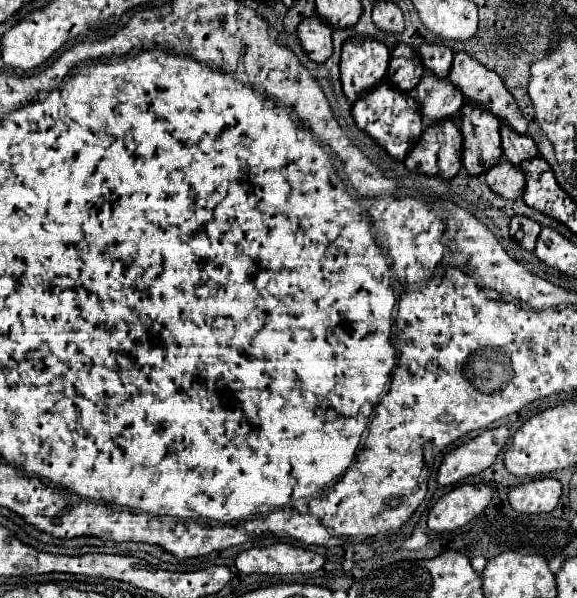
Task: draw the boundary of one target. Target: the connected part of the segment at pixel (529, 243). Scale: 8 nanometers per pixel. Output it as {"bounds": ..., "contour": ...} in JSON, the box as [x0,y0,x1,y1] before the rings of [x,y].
{"bounds":[510,215,542,251],"contour":[[[516,215],[516,217],[510,221],[510,233],[512,233],[512,231],[518,231],[518,229],[524,231],[524,239],[520,241],[520,245],[522,245],[526,251],[534,251],[542,227],[540,227],[536,221],[528,219],[528,217]]]}

